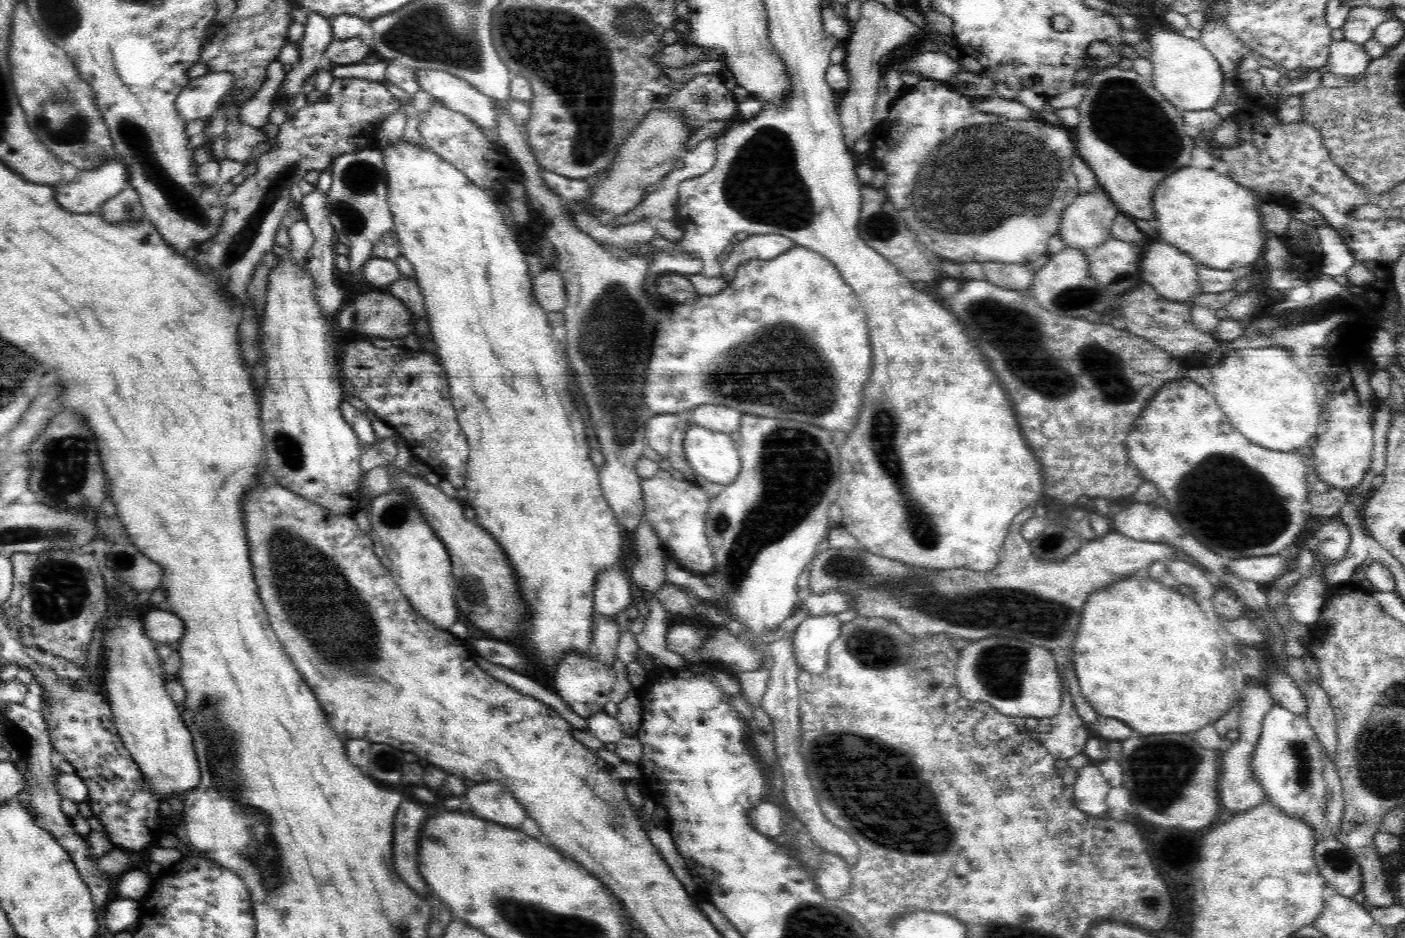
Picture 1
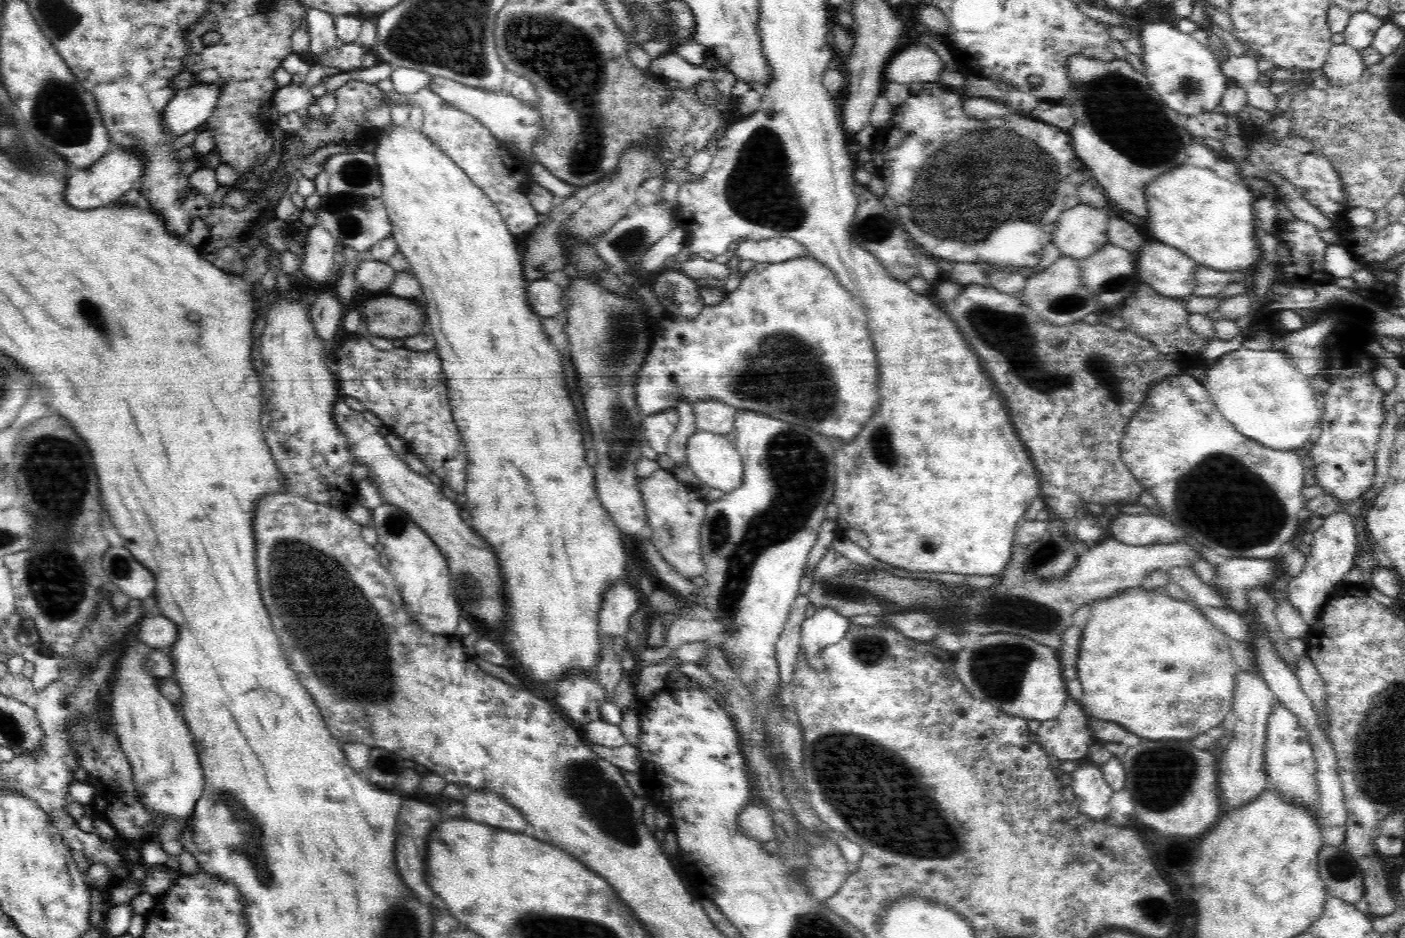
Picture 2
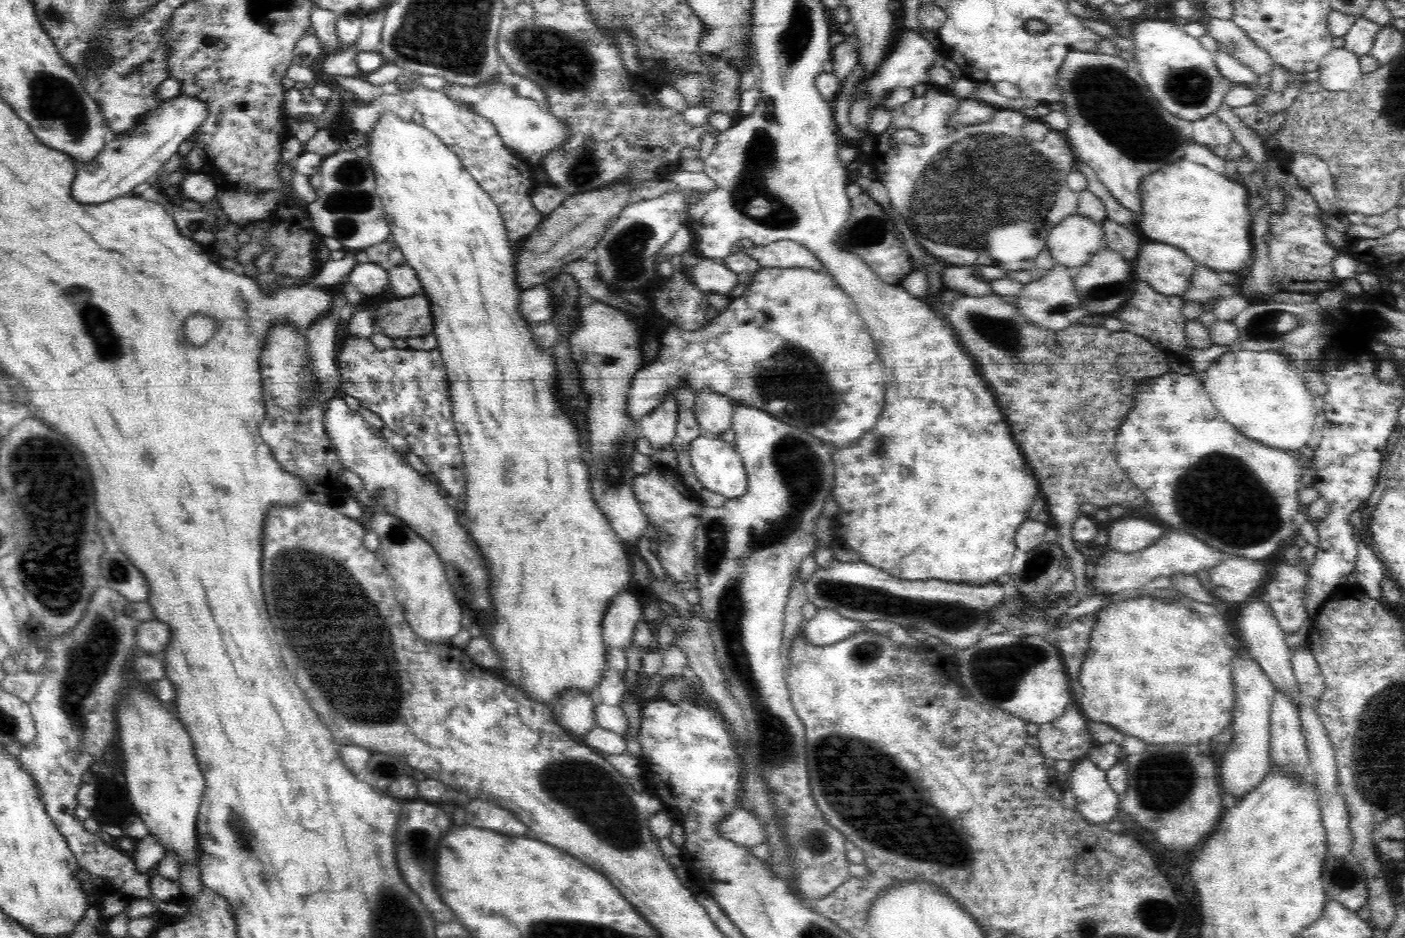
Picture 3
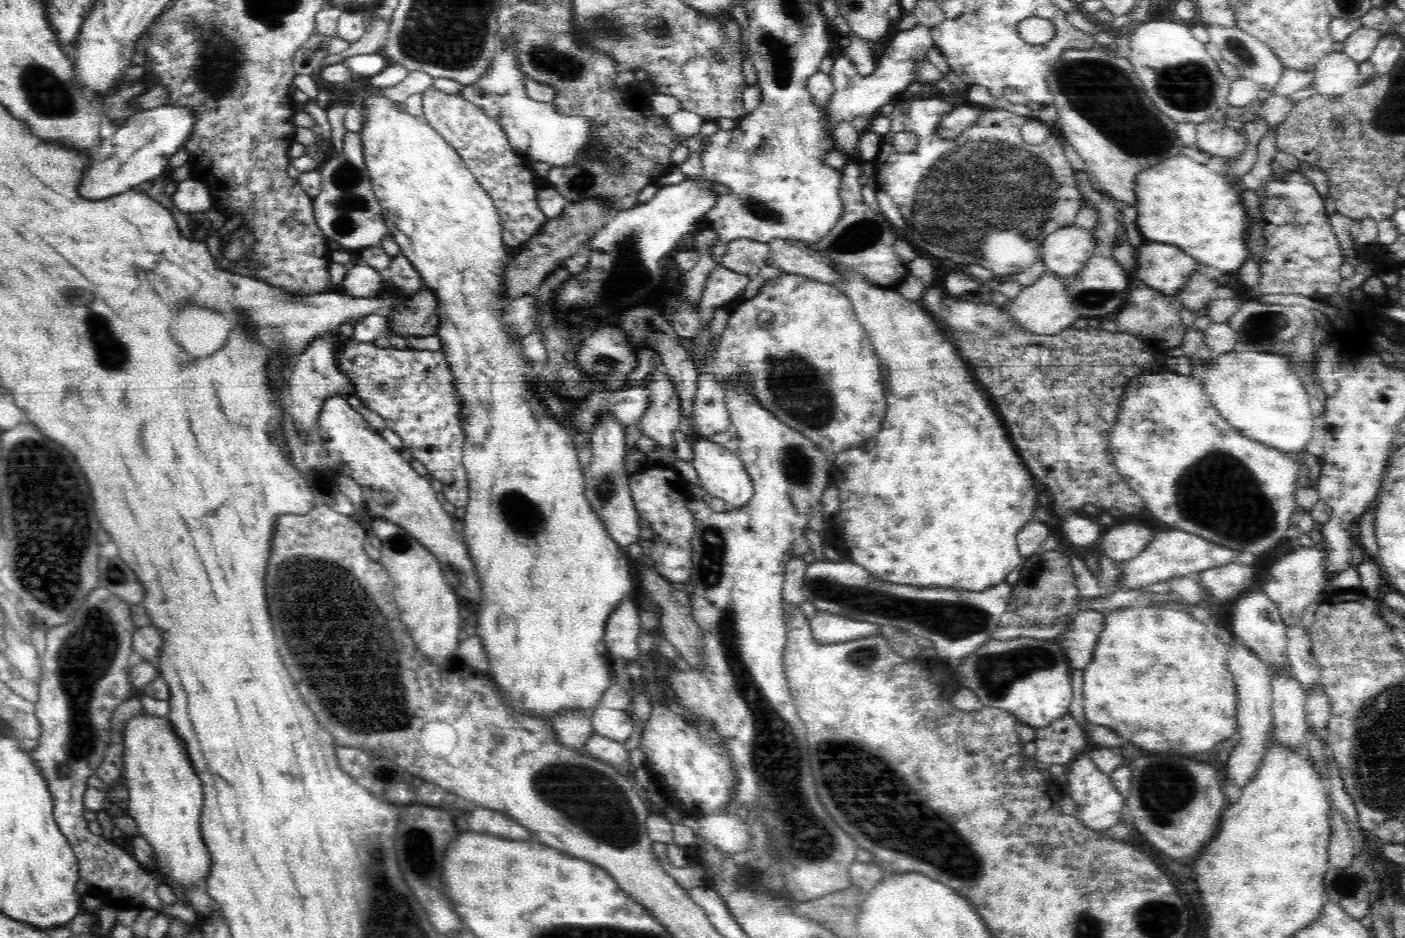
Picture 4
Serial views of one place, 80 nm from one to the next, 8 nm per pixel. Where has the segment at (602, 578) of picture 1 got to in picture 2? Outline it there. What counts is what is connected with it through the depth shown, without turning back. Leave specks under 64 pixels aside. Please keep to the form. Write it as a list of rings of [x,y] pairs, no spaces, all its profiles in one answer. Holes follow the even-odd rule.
[[[624,581],[612,584],[602,596],[602,606],[598,612],[599,633],[611,638],[622,638],[630,628],[628,622],[638,610],[636,591]]]

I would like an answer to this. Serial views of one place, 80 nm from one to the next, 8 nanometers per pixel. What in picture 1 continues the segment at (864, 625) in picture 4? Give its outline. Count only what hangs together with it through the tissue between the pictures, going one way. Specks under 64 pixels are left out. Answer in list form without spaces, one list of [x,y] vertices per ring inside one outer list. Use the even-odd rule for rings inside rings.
[[[835,614],[807,616],[794,631],[794,657],[798,667],[820,674],[828,666],[827,654],[831,644],[840,636],[842,622]]]

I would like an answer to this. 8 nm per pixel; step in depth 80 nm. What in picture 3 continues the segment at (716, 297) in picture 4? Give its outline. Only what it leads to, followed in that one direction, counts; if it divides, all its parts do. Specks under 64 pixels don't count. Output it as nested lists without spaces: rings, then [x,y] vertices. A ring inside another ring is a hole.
[[[700,256],[700,260],[688,268],[684,268],[686,273],[690,273],[691,281],[703,292],[718,292],[718,294],[733,296],[740,289],[738,273],[730,270],[721,261]]]

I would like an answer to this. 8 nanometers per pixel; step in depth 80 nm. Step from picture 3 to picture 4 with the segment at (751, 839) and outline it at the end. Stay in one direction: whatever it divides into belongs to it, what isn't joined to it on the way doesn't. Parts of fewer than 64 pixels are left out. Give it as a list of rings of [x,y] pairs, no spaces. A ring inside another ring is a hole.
[[[715,812],[702,818],[686,816],[684,825],[690,828],[696,838],[708,844],[712,843],[722,853],[734,855],[746,850],[750,844],[746,826],[732,814]]]

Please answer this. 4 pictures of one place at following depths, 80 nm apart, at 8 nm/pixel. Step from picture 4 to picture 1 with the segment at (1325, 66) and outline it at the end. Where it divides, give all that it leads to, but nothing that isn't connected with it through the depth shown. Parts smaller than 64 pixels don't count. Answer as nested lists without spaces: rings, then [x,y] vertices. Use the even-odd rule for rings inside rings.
[[[1333,40],[1327,60],[1328,72],[1352,79],[1362,75],[1371,58],[1365,53],[1362,44],[1349,40]]]

